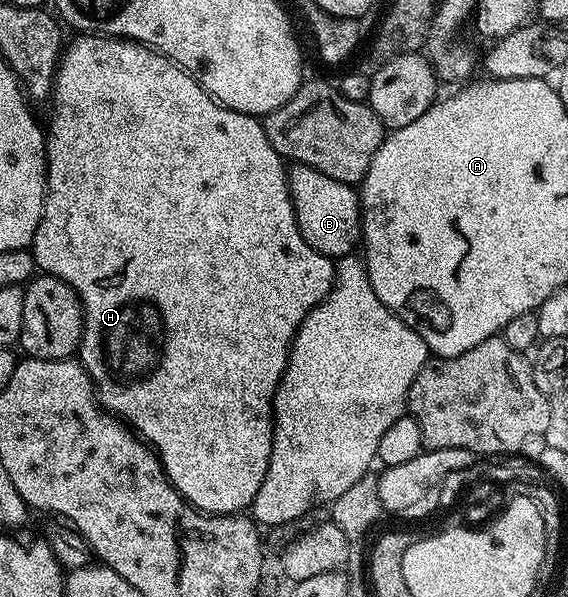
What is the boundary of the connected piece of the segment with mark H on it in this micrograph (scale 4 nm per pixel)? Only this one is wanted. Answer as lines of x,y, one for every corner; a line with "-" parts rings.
81,33
76,36
73,44
64,48
61,62
57,64
57,76
53,79
53,116
47,123
45,137
45,208
39,221
39,229
35,229
32,253
33,262
44,274
53,275
56,279
62,279
73,292
81,298
81,312
85,314
85,328
81,334
81,346
79,348
79,362
89,374
89,380
93,382
95,398
111,415
116,415
122,423
128,425
136,433
138,438
144,439
154,451
157,452
157,460
161,462
161,468
169,479
169,484
177,491
177,494
190,503
196,511
202,511
205,515
236,515
252,508
255,501
255,493
259,493
259,485
263,485
263,477
267,473
267,465
271,461
271,445
273,444
273,398
277,392
277,386
281,384
281,378
285,372
285,366
289,360
289,346
293,344
295,333
299,325
327,297
327,293
333,288
334,260
328,255
319,253
307,245
307,241
301,236
301,230
295,217
293,198
289,192
289,177
287,174
286,160
282,159
267,141
264,122
258,116
239,113
227,109
216,99
212,99
200,85
193,80
189,72
184,71
178,63
172,63
165,55
160,55
144,43
135,43
132,39
115,39
112,35
91,35

